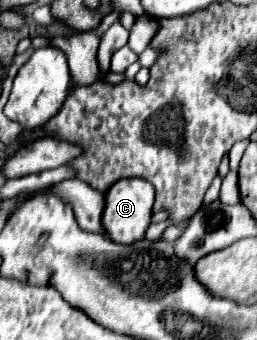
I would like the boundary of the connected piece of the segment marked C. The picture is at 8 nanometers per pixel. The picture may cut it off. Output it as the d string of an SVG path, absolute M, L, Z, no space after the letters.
M123 178L117 180L107 192L105 192L105 210L103 210L103 230L107 232L107 236L113 242L119 244L131 244L135 240L141 240L149 220L151 220L151 204L153 204L153 188L151 184L147 184L147 180L141 178Z

